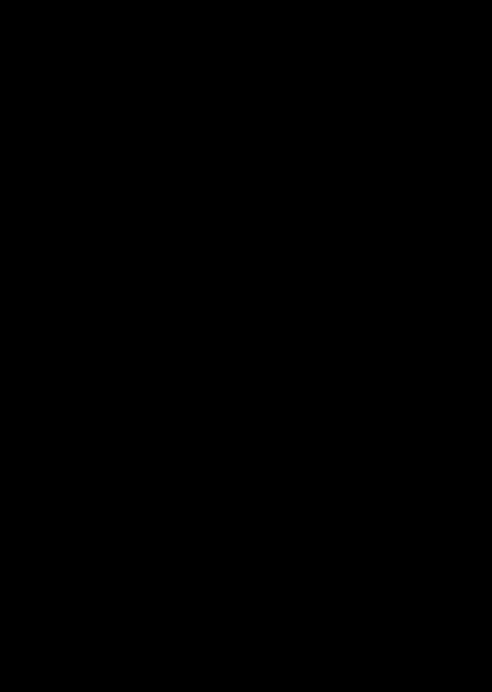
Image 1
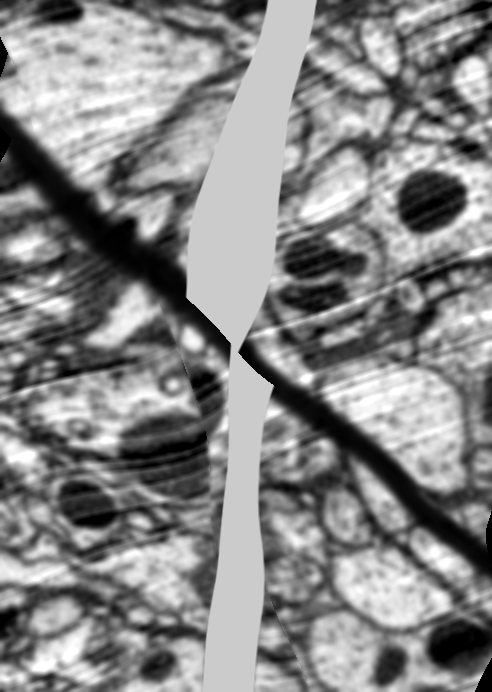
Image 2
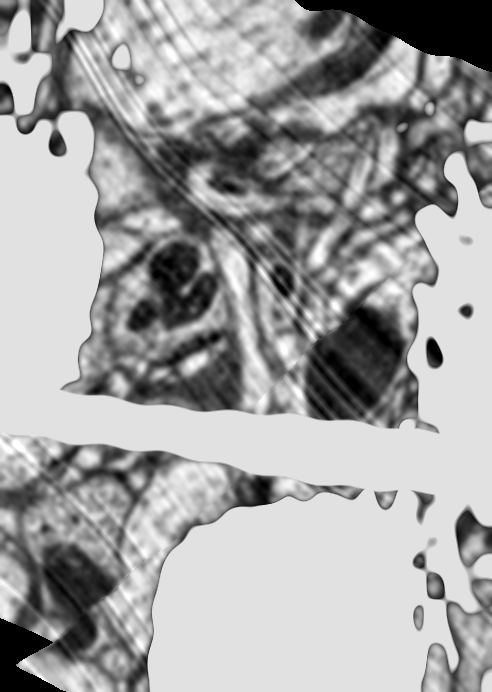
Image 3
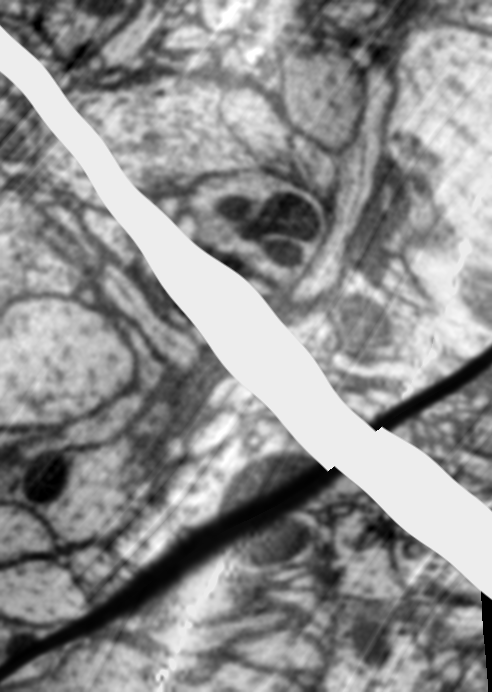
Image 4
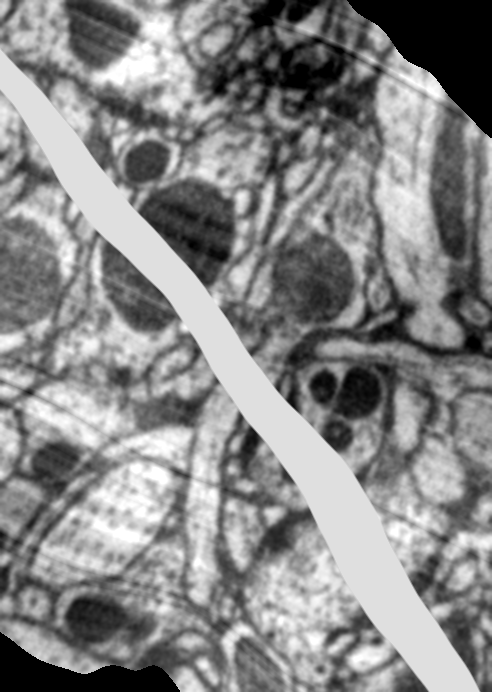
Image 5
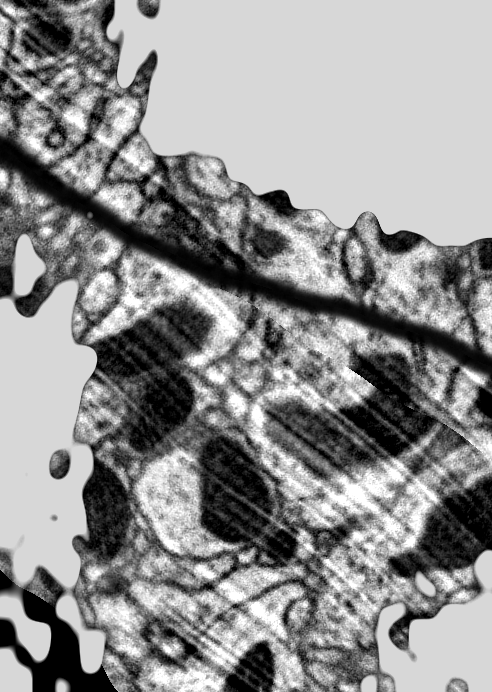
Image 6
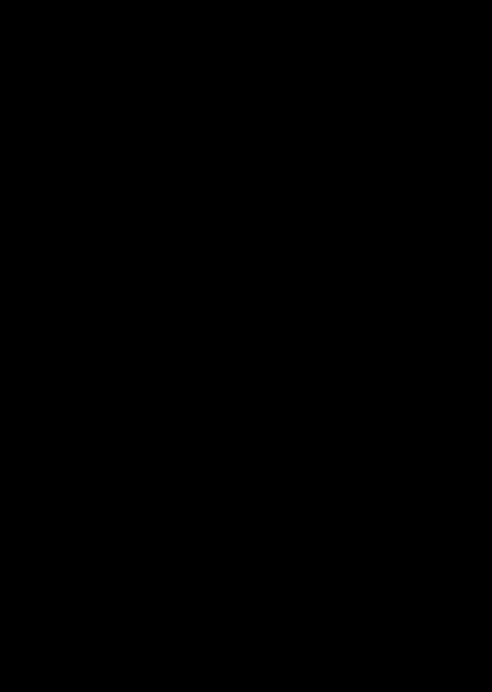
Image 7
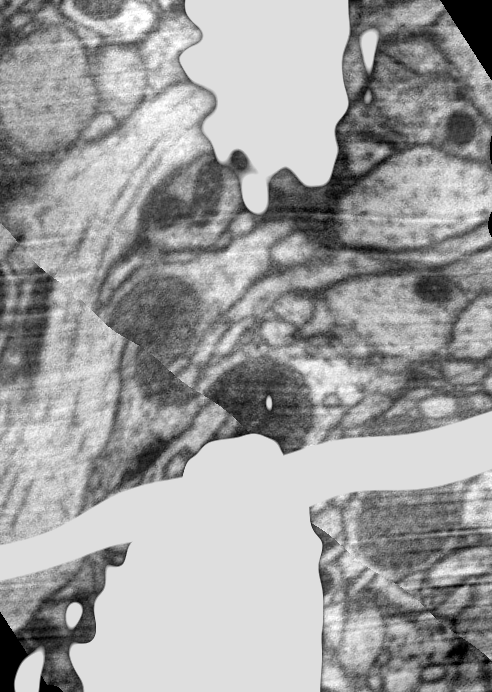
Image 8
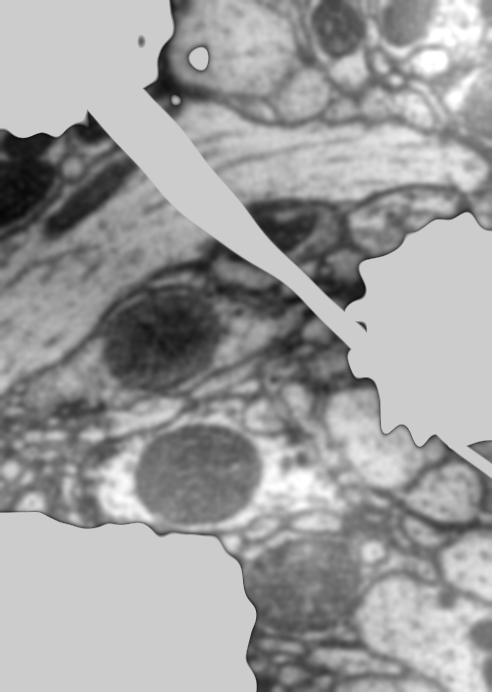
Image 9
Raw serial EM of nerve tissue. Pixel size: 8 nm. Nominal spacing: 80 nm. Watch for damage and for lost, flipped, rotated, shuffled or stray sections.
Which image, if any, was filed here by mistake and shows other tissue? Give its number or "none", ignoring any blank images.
6

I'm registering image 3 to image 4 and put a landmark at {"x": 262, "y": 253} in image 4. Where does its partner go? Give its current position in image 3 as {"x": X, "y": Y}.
{"x": 192, "y": 314}

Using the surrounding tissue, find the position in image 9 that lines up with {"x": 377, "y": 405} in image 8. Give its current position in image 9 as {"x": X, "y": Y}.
{"x": 319, "y": 524}

